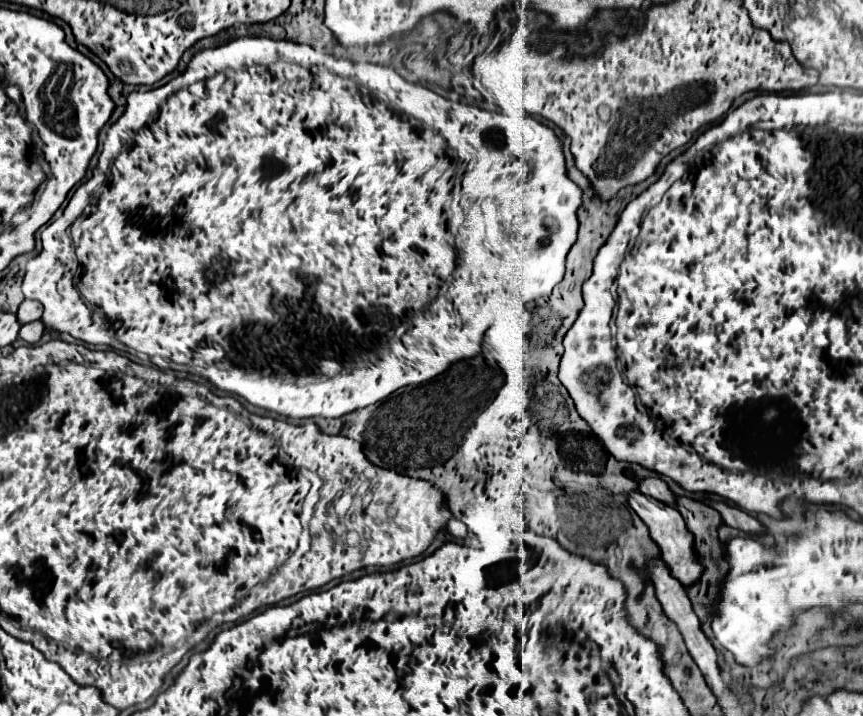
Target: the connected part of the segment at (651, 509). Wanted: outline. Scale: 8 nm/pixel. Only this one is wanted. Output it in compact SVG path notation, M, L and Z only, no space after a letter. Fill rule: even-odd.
M633 492L629 496L629 506L637 512L637 516L649 526L649 534L653 538L653 542L659 546L661 550L661 560L669 566L671 574L685 586L691 588L691 584L695 584L697 580L701 580L701 564L697 564L697 556L693 556L693 534L689 532L689 528L685 526L685 520L681 518L681 514L677 512L677 508L671 508L663 502L657 502L655 498L649 498L641 492Z

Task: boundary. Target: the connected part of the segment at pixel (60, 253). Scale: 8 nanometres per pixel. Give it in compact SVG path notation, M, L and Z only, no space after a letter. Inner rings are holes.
M245 36L245 38L235 38L229 44L223 44L219 48L211 48L211 50L199 52L197 56L191 58L187 70L181 76L177 76L171 82L167 82L165 86L159 86L159 88L147 90L147 92L133 92L133 94L127 96L125 112L109 128L107 140L103 144L103 152L99 156L97 168L93 170L93 176L85 184L81 184L77 192L73 194L73 198L70 199L62 216L53 221L51 225L47 225L41 232L43 252L39 252L37 256L33 256L27 262L27 272L25 272L25 278L23 278L23 294L25 294L25 298L39 300L45 306L45 312L43 312L43 318L41 318L45 326L49 326L49 328L53 328L57 332L67 332L73 338L83 340L87 344L105 344L105 346L111 346L115 350L125 350L125 352L129 352L129 354L133 354L137 358L143 356L143 360L147 360L149 364L155 364L159 370L175 370L175 372L187 372L187 374L203 376L205 380L215 384L219 390L237 394L237 396L245 398L253 406L265 408L269 412L277 412L277 414L287 416L287 418L313 418L313 416L341 418L341 416L345 416L345 414L349 414L353 410L359 410L359 408L365 408L365 406L381 402L383 398L387 398L391 392L395 392L401 386L427 382L427 380L435 378L437 374L445 372L445 368L449 368L457 360L465 360L465 358L473 358L473 356L481 354L483 334L491 326L493 310L491 310L491 306L481 306L477 302L477 296L513 296L515 292L517 294L521 292L521 296L513 296L513 300L505 300L505 304L497 304L497 306L527 304L529 300L535 300L537 296L549 296L553 286L557 286L563 280L565 256L567 256L569 248L577 240L577 228L579 228L577 210L579 210L579 206L583 202L581 196L583 196L581 188L573 180L569 180L569 176L567 176L565 158L563 158L563 150L561 150L561 140L555 136L555 132L551 128L543 126L541 122L537 122L531 116L511 118L511 116L505 116L505 114L499 114L499 112L487 112L487 110L481 110L477 106L463 104L463 102L453 102L449 98L443 98L439 94L435 94L433 90L429 90L429 88L425 88L421 84L407 82L391 66L355 64L355 62L349 62L349 60L343 60L343 58L337 60L331 54L315 52L307 44L293 44L293 42L285 42L285 40ZM447 276L449 276L447 284L451 284L451 288L453 288L451 292L453 294L443 294L445 300L441 300L441 296L439 296L439 302L437 302L439 288L441 288L441 284L445 282Z

